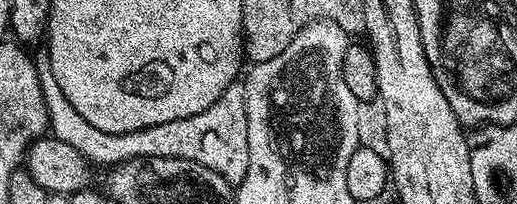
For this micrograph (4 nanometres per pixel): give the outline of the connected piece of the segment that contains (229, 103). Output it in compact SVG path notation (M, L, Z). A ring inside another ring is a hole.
M51 76L42 81L41 87L49 109L49 130L52 137L63 140L63 144L71 144L71 148L75 148L75 152L82 154L94 167L112 168L132 158L182 158L183 160L195 160L211 168L219 176L226 178L230 184L242 182L247 176L249 149L247 148L247 104L245 103L244 85L229 86L227 92L223 92L223 96L219 96L219 100L211 104L211 108L199 112L199 116L187 116L187 120L171 120L171 124L155 124L155 128L143 128L139 132L127 132L126 134L99 132L95 124L87 124L87 120L83 120L83 116L79 116L79 112L71 108L71 100L63 96L59 84L55 84Z

